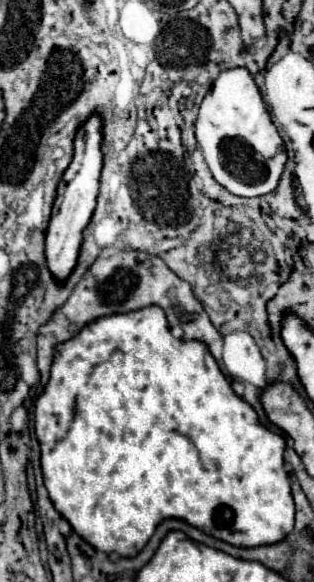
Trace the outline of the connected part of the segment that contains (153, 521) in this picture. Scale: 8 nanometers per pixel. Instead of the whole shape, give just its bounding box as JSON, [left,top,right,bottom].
[34,305,294,557]

